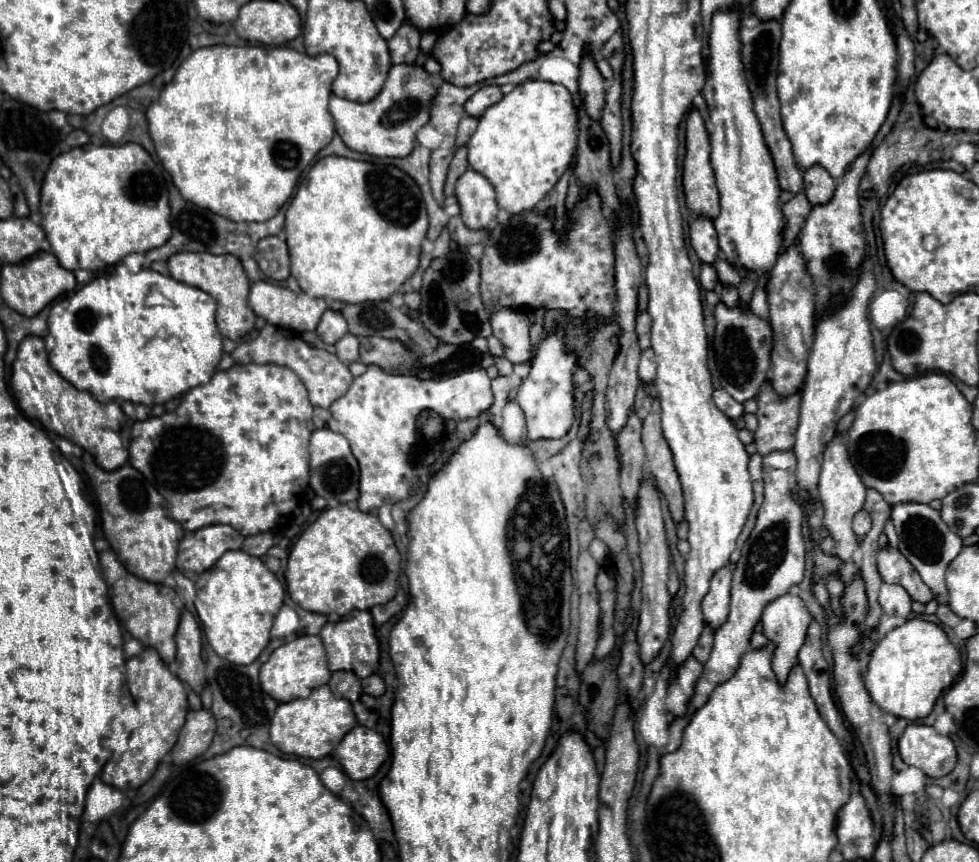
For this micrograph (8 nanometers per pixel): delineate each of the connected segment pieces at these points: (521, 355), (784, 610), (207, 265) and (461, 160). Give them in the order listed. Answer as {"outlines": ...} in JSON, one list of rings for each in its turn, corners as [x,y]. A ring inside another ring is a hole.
{"outlines":[[[[496,308],[490,310],[490,324],[494,336],[504,346],[504,356],[516,364],[530,358],[530,318],[524,310],[516,308]]],[[[792,594],[780,596],[764,608],[764,614],[762,614],[764,636],[770,642],[768,650],[772,652],[772,670],[776,674],[780,686],[784,686],[784,682],[788,680],[790,670],[798,664],[798,652],[806,642],[806,632],[808,632],[810,624],[812,624],[812,616],[808,614],[804,602],[798,596],[792,596]]],[[[182,252],[174,254],[168,260],[168,270],[174,280],[184,282],[188,286],[196,286],[204,292],[208,292],[212,298],[218,302],[218,328],[224,338],[230,338],[238,342],[244,338],[252,328],[256,314],[248,308],[248,292],[250,292],[250,282],[244,276],[242,264],[234,256],[212,256],[208,252]]],[[[460,146],[460,148],[456,150],[456,156],[454,156],[452,166],[450,166],[450,170],[448,170],[448,180],[446,180],[446,186],[444,186],[444,194],[446,194],[446,196],[454,194],[454,184],[456,184],[456,180],[458,180],[466,170],[468,170],[466,146]]]]}

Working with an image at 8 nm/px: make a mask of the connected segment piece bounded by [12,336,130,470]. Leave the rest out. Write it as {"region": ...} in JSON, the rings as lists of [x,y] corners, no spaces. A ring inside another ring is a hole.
{"region":[[[24,338],[12,368],[14,398],[30,420],[40,422],[46,430],[80,444],[84,450],[90,450],[96,456],[98,466],[104,470],[116,470],[126,464],[130,446],[130,428],[126,422],[126,414],[116,402],[100,404],[88,392],[80,392],[70,382],[60,378],[60,374],[50,368],[48,352],[42,338]]]}

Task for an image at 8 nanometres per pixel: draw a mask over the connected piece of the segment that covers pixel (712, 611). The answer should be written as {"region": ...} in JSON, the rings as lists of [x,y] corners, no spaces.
{"region":[[[732,564],[724,570],[718,570],[710,582],[710,592],[702,600],[704,620],[712,630],[718,630],[728,618],[730,604],[730,582],[732,582]]]}

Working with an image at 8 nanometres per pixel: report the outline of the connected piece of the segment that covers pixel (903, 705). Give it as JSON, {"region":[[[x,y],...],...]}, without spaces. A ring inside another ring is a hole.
{"region":[[[912,618],[888,632],[872,650],[868,670],[864,674],[866,690],[878,708],[896,718],[918,720],[932,712],[938,696],[952,686],[962,670],[958,650],[948,642],[942,628],[928,620]]]}

